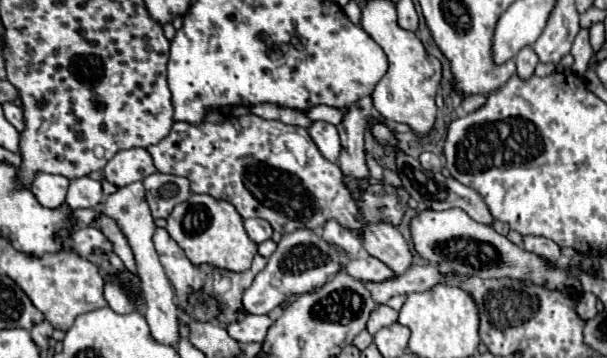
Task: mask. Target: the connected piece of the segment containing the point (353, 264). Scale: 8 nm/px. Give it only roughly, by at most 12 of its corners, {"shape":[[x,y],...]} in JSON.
{"shape":[[368,254],[348,260],[346,272],[362,282],[390,280],[394,272]]}

